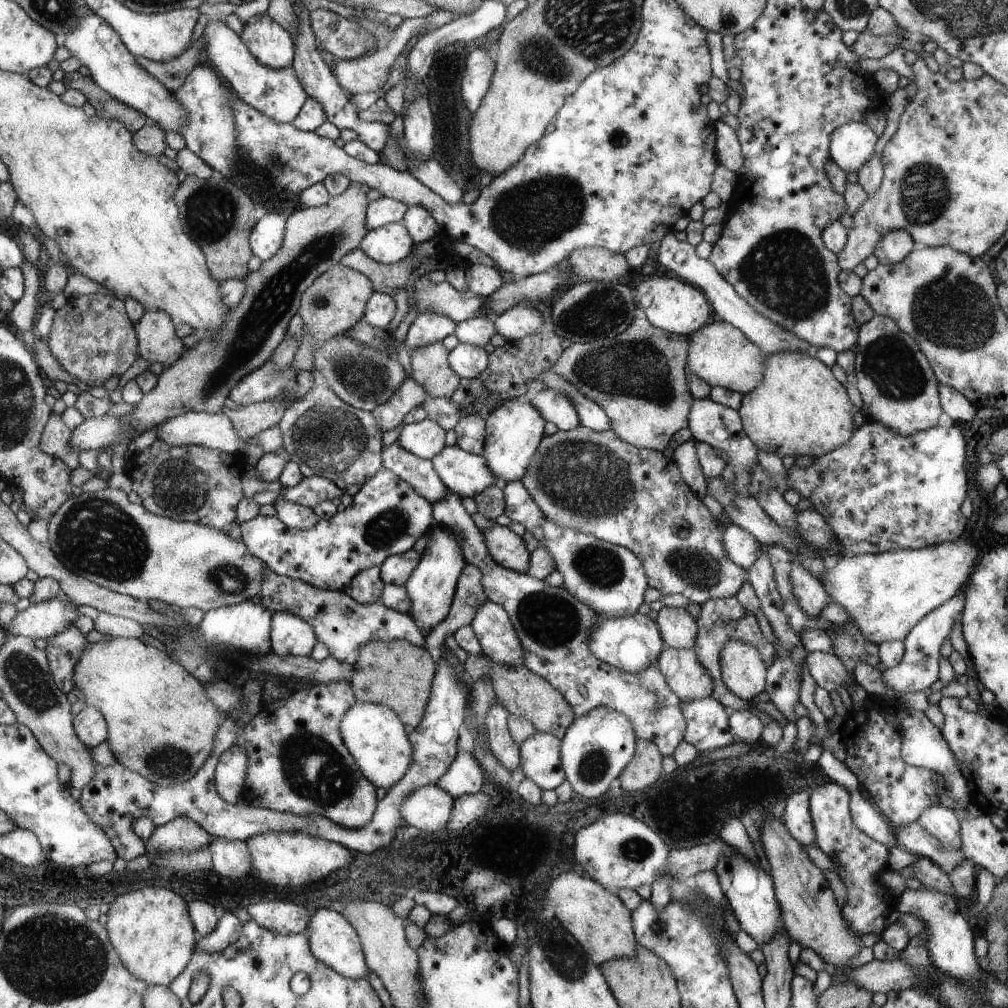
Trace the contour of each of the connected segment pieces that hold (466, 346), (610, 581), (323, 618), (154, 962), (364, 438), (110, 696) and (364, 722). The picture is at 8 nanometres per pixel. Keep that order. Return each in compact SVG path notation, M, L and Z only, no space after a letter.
M458 343L449 358L450 366L461 378L475 379L488 368L488 354L472 343Z
M520 480L507 482L501 489L504 493L504 514L510 520L523 524L539 538L539 546L542 545L552 555L556 571L563 576L562 587L597 611L598 615L617 617L638 610L644 602L649 579L641 559L633 551L550 521Z
M268 566L263 575L263 588L259 596L250 601L262 603L273 614L285 612L302 617L313 626L318 638L330 648L330 655L337 661L352 666L357 661L358 650L367 642L404 639L414 646L426 646L426 636L410 614L399 613L381 602L361 605L344 591L320 590L309 583L277 575Z
M144 887L116 897L110 903L106 922L110 942L127 969L139 979L144 979L150 986L169 986L176 976L186 968L197 946L198 934L194 928L188 910L189 904L180 894L164 887Z
M316 386L294 401L282 415L277 427L282 431L286 450L291 453L291 460L298 464L304 477L324 477L337 482L344 479L346 484L363 485L369 478L384 470L382 451L383 430L379 423L379 416L370 411L354 409L340 400L330 387Z
M110 637L90 643L73 667L73 686L78 698L97 708L107 722L107 743L115 760L163 787L189 780L208 761L214 750L214 737L220 714L206 697L201 682L166 653L135 638Z
M357 702L341 720L341 735L362 774L374 786L387 790L397 784L413 764L412 743L400 716L380 703Z

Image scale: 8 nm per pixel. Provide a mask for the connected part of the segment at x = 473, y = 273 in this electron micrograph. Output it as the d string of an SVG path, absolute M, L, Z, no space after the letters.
M475 264L465 269L466 280L470 292L489 297L507 281L507 278L496 266Z

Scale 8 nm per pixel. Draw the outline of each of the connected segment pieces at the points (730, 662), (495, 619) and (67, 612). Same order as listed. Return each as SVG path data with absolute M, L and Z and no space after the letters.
M728 639L721 646L721 679L739 697L752 701L768 684L768 663L757 646Z
M487 600L470 626L480 639L486 657L504 666L524 665L525 650L505 607Z
M58 593L54 598L41 603L31 603L18 614L11 623L10 630L16 636L49 639L64 633L79 614L76 605L66 593Z

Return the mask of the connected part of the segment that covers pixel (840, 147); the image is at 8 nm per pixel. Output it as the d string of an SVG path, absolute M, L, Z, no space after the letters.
M846 123L832 134L831 160L846 174L858 172L875 153L878 138L866 123Z

